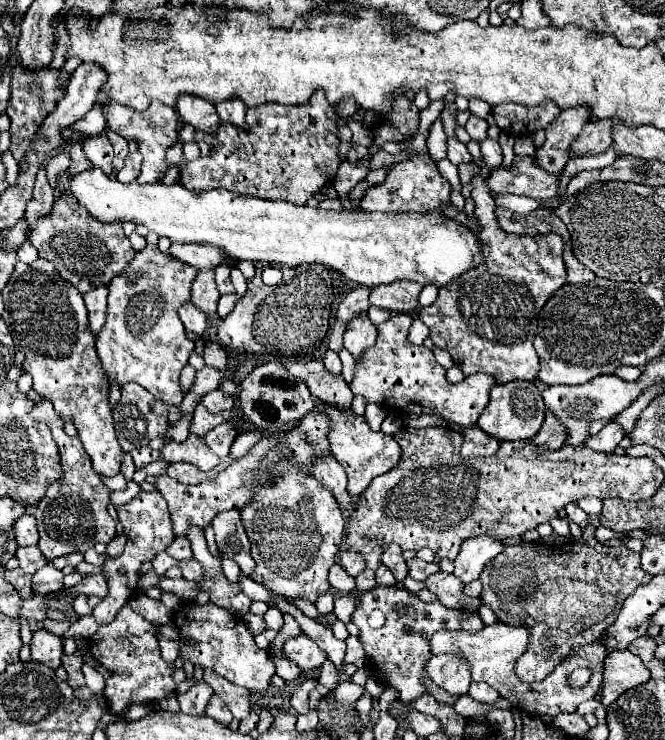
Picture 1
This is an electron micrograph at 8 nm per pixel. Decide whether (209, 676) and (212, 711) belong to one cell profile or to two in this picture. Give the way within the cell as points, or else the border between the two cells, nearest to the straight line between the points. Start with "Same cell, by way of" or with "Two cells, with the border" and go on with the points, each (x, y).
Two cells, with the border (215, 695), (219, 696), (224, 701), (224, 704), (226, 704), (228, 710), (230, 710), (230, 712), (232, 713), (233, 718)

